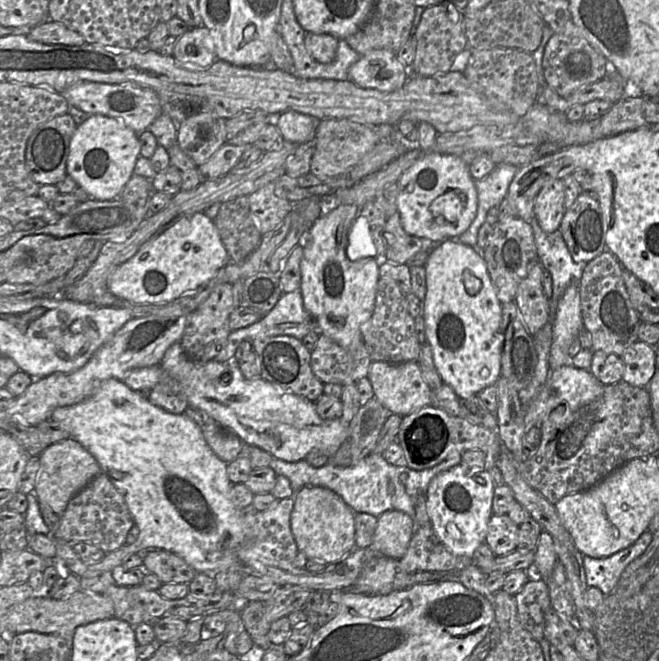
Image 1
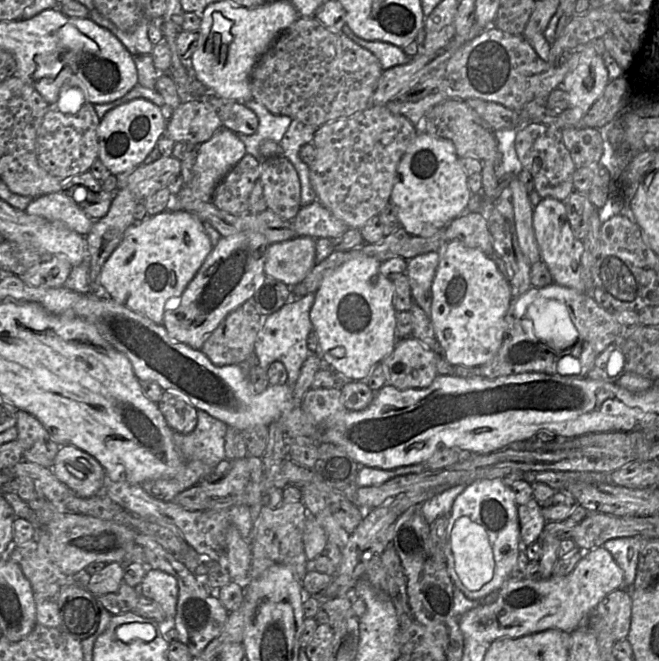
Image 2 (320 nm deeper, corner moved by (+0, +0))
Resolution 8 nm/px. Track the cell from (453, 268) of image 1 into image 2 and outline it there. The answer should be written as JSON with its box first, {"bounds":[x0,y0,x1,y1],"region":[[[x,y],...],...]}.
{"bounds":[431,240,513,367],"region":[[[459,240],[445,244],[432,284],[431,321],[438,344],[453,366],[479,367],[497,354],[505,337],[505,316],[513,301],[510,285],[491,256],[478,248],[471,248]]]}

